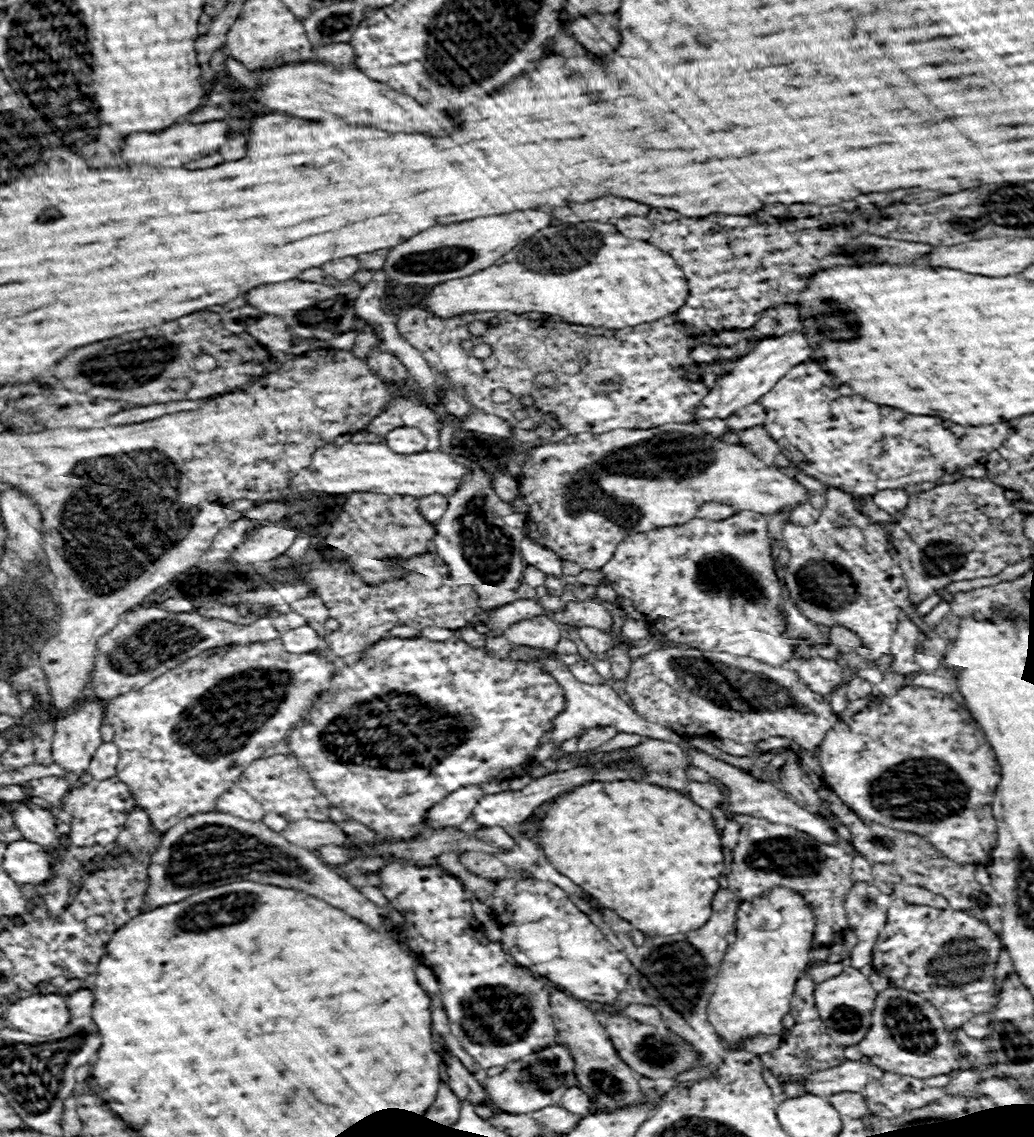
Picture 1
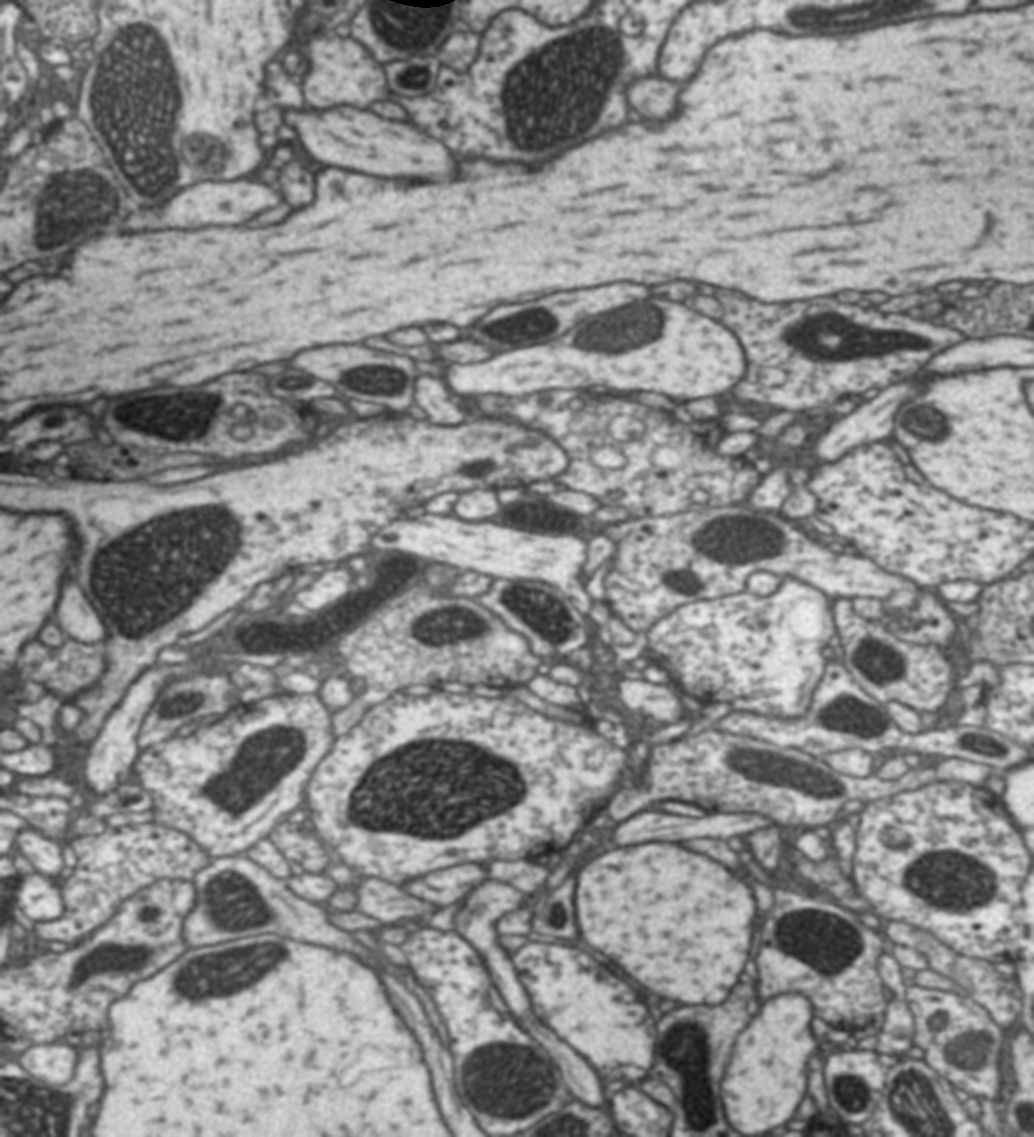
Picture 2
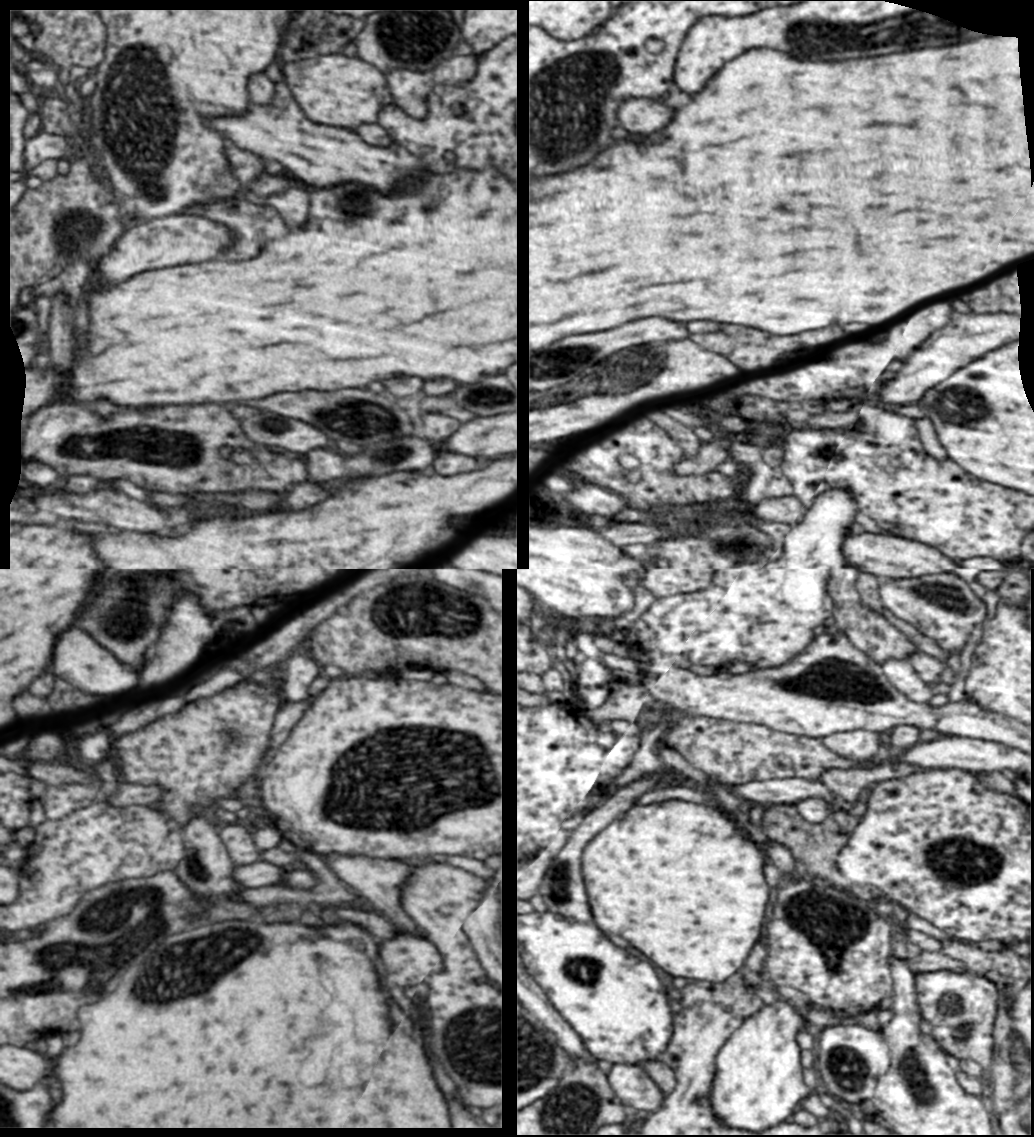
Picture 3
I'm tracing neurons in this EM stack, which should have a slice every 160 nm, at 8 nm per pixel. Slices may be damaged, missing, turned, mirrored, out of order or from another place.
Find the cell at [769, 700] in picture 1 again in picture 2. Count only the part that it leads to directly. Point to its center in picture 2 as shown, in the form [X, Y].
[725, 773]

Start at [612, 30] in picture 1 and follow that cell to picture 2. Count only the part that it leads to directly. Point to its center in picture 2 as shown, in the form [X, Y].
[656, 99]

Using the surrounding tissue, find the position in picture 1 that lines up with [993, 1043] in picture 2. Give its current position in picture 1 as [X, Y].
[975, 956]

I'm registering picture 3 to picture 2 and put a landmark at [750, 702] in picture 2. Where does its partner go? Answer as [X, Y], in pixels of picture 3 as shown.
[751, 675]

